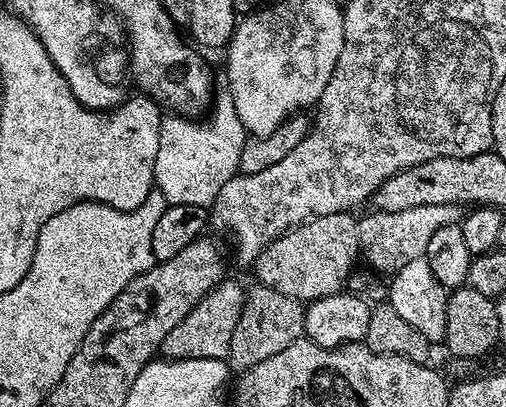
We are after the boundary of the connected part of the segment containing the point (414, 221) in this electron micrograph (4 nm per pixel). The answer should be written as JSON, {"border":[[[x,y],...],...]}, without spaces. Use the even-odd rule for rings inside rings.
{"border":[[[427,204],[423,208],[403,208],[403,212],[374,209],[372,213],[357,218],[361,245],[359,254],[364,261],[365,258],[369,261],[368,269],[381,276],[392,276],[399,268],[403,268],[403,264],[424,258],[427,244],[431,244],[431,236],[435,236],[439,228],[458,225],[463,217],[462,207],[451,204]]]}

